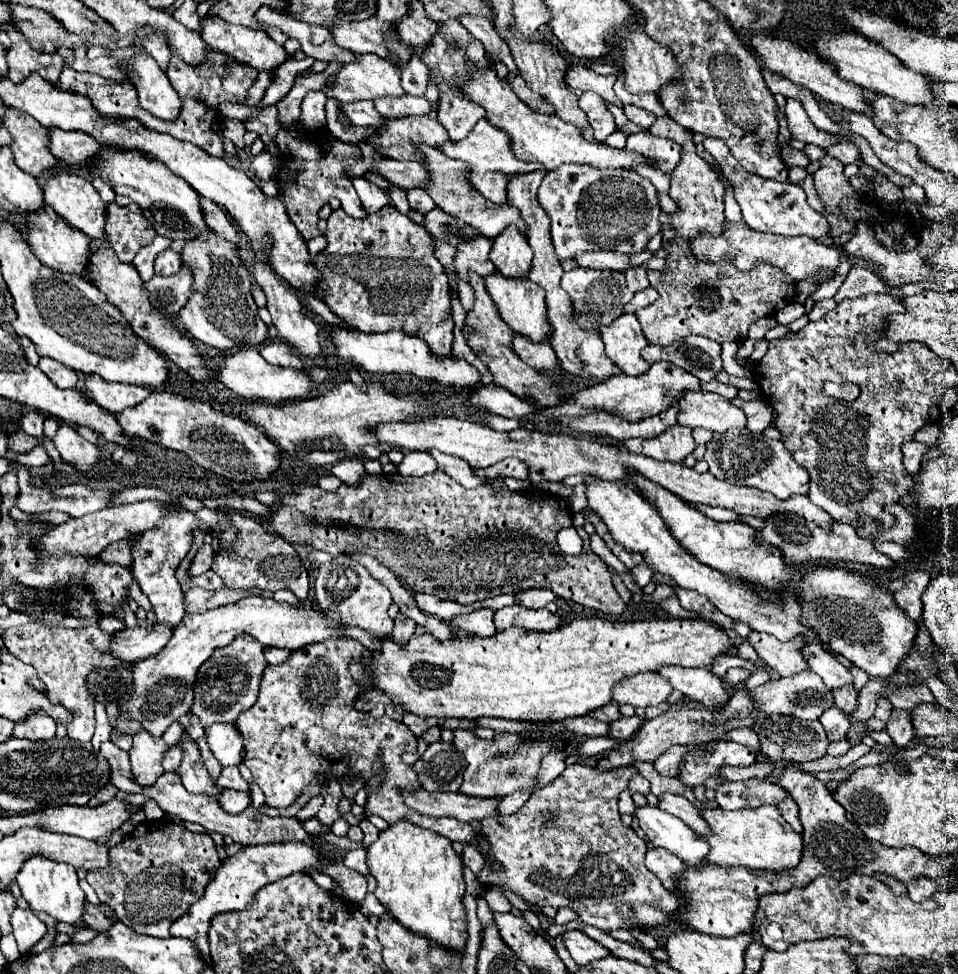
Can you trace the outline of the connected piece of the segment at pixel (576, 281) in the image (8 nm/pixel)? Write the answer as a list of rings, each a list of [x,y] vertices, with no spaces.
[[[575,268],[571,272],[565,272],[561,278],[561,288],[573,300],[575,322],[587,330],[599,330],[599,326],[609,326],[623,314],[623,306],[633,296],[633,292],[625,286],[623,272],[595,270],[595,268]]]

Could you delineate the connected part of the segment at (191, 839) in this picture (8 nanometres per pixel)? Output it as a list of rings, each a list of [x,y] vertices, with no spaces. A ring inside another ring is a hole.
[[[165,820],[139,824],[109,850],[109,856],[109,868],[89,870],[87,882],[97,892],[99,902],[111,906],[119,922],[153,938],[171,938],[171,924],[203,896],[213,872],[219,868],[217,848],[209,834],[195,834]]]

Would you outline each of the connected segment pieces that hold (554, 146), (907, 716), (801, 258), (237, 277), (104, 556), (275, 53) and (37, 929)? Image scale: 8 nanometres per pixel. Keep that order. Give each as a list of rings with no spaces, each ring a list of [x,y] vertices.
[[[467,62],[467,74],[469,74],[469,82],[465,84],[467,96],[485,108],[487,120],[493,126],[501,128],[503,132],[507,132],[511,136],[511,148],[513,148],[515,156],[523,162],[541,162],[549,170],[555,170],[561,164],[587,164],[591,168],[599,168],[599,170],[605,170],[605,168],[635,170],[641,164],[643,166],[657,164],[655,160],[651,160],[647,156],[639,156],[627,148],[617,150],[617,148],[611,148],[601,142],[599,144],[587,142],[583,138],[581,130],[575,128],[575,124],[567,124],[563,120],[559,120],[557,116],[533,112],[531,108],[527,108],[527,104],[523,104],[519,100],[519,96],[515,96],[511,84],[507,80],[501,80],[493,68],[479,70],[475,64]]]
[[[893,710],[891,718],[887,722],[887,734],[893,738],[893,742],[901,748],[905,748],[911,738],[915,736],[913,724],[911,724],[911,712],[909,710]]]
[[[725,220],[723,232],[719,236],[707,236],[707,232],[701,232],[699,236],[693,236],[691,238],[691,252],[697,260],[703,260],[703,262],[717,262],[723,256],[729,256],[739,270],[749,270],[757,260],[771,262],[773,266],[777,266],[783,272],[791,274],[793,280],[805,280],[809,274],[837,268],[839,266],[839,256],[845,254],[845,252],[841,252],[833,246],[825,246],[821,242],[815,242],[813,238],[807,238],[807,236],[787,238],[787,236],[755,232],[743,220],[741,222]]]
[[[211,234],[209,240],[189,240],[181,252],[183,264],[193,270],[195,292],[187,306],[179,312],[179,324],[193,338],[221,352],[257,348],[267,340],[267,326],[257,314],[257,306],[251,296],[251,278],[241,258],[235,254],[231,242]]]
[[[119,540],[111,546],[107,546],[107,550],[99,554],[99,558],[103,562],[117,562],[117,564],[129,568],[129,564],[131,564],[131,544],[127,540]]]
[[[203,18],[201,20],[201,38],[215,50],[235,58],[241,64],[247,64],[259,72],[263,70],[271,70],[271,68],[279,68],[283,62],[287,62],[287,58],[293,58],[283,46],[275,44],[265,30],[253,30],[253,28],[245,28],[245,26],[233,26],[227,24],[221,18]]]
[[[15,908],[11,916],[11,926],[21,954],[25,954],[31,946],[35,946],[47,932],[47,926],[37,918],[35,912],[21,910],[21,908]]]

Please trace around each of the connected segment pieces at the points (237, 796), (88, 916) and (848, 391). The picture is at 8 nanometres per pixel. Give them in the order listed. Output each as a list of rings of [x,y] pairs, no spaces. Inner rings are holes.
[[[223,790],[223,796],[219,796],[219,804],[229,814],[241,814],[245,808],[249,808],[251,798],[237,790]]]
[[[85,904],[85,910],[83,910],[83,922],[87,924],[87,926],[91,926],[91,928],[95,928],[97,932],[103,932],[111,922],[99,912],[99,908],[97,906],[93,906],[93,904]]]
[[[827,382],[823,390],[825,390],[825,394],[841,398],[841,400],[855,400],[859,396],[859,388],[853,386],[853,384],[833,384],[833,382]]]

